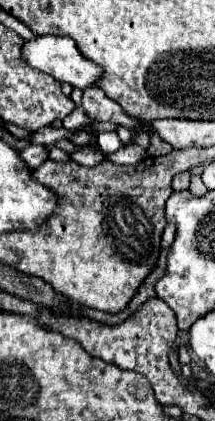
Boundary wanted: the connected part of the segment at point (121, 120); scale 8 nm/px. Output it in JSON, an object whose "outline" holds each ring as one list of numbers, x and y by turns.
{"outline":[[97,86,88,87,83,91,82,107,85,107,85,113,97,122,115,121,119,125,125,125,130,131,142,125,142,121,129,117,119,103,109,99]]}

